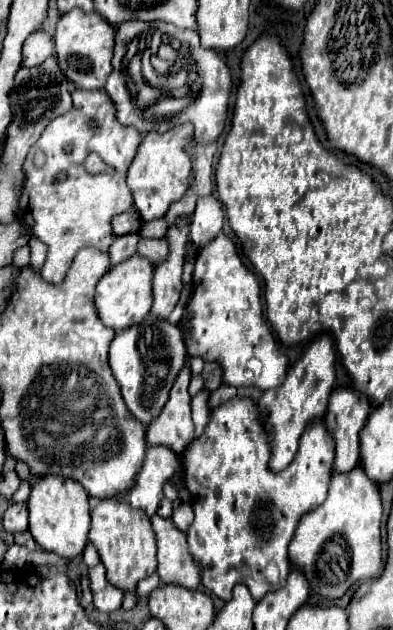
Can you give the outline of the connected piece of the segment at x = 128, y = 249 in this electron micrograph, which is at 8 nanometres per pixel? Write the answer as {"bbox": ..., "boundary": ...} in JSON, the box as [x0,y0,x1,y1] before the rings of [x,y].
{"bbox":[110,234,138,266],"boundary":[[[126,234],[126,236],[120,236],[112,242],[110,246],[110,266],[116,266],[124,260],[128,260],[134,252],[136,252],[136,242],[138,242],[138,234]]]}

